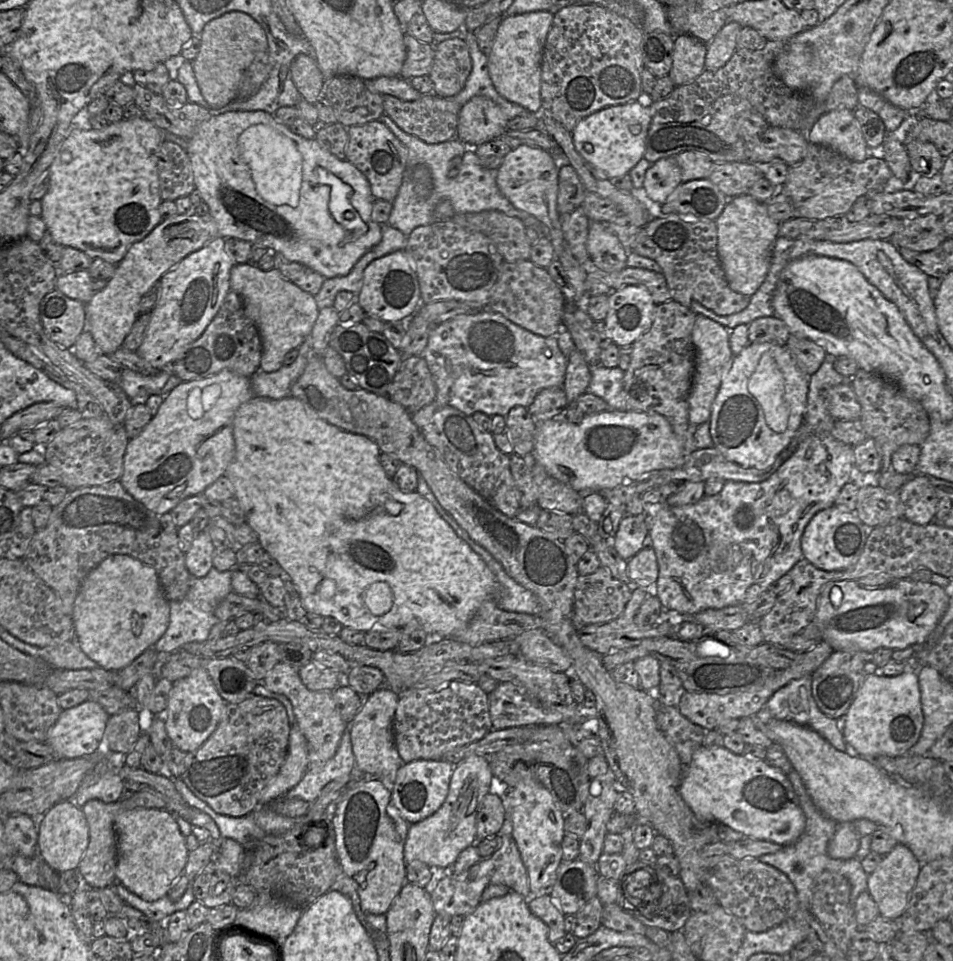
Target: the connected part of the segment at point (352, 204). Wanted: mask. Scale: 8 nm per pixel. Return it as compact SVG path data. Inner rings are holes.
M232 111L219 115L212 115L207 121L204 121L197 128L195 134L187 141L186 152L189 156L196 190L200 193L202 200L209 206L210 214L207 216L197 216L194 214L177 214L171 218L162 220L144 239L134 243L128 250L126 256L117 264L116 271L107 285L102 290L96 292L92 299L86 304L86 316L84 330L89 331L101 354L112 355L118 350L129 334L133 324L140 316L140 302L143 296L151 289L151 287L159 282L163 275L175 267L182 259L189 254L198 251L207 243L215 238L238 238L250 242L254 246L263 246L268 248L273 254L281 255L283 258L299 262L306 267L321 274L324 278L333 278L337 276L347 275L356 262L370 249L376 246L381 240L381 224L371 219L371 212L374 197L372 196L369 182L365 176L347 160L340 160L323 148L316 139L307 139L292 133L287 125L276 120L276 118L265 111ZM317 168L323 168L328 171L326 178L322 178L321 182L327 183L332 187L330 215L328 203L330 199L331 189L328 185L320 184L317 179Z

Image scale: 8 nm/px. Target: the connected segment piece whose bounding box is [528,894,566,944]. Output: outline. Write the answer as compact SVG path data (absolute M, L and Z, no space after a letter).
M550 894L528 900L529 910L541 919L548 927L548 940L555 943L566 935L564 928L564 913L560 911L557 903Z

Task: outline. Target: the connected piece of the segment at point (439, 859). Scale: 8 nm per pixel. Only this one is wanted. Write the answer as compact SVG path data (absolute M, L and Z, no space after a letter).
M473 755L455 765L449 791L442 806L430 817L409 825L404 845L406 864L420 861L429 867L446 869L454 864L464 849L475 845L476 817L491 785L493 774L485 757Z

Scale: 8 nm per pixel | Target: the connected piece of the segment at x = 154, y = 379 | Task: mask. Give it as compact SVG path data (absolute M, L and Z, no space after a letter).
M124 368L117 383L133 404L145 402L151 395L162 395L162 389L171 377L170 369L158 370L155 374L143 375Z

